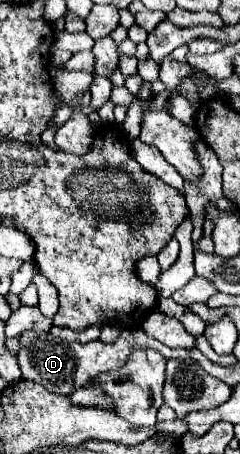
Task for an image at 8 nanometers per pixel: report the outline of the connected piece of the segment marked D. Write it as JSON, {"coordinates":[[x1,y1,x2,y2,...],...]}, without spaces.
{"coordinates":[[121,328,119,338,115,338,115,342,103,342,99,338,99,340,91,340,87,344,63,342,49,332,39,334,35,330,25,330,19,336,19,344,21,344,21,350,19,350,17,358,19,358,23,378,39,382,53,394,61,394,61,396,71,396,73,390,83,388,99,372,107,372,107,370,115,370,115,368,123,366,123,362,127,360,133,346,143,346,143,348,157,346,157,342,153,338,149,338,141,328]]}

